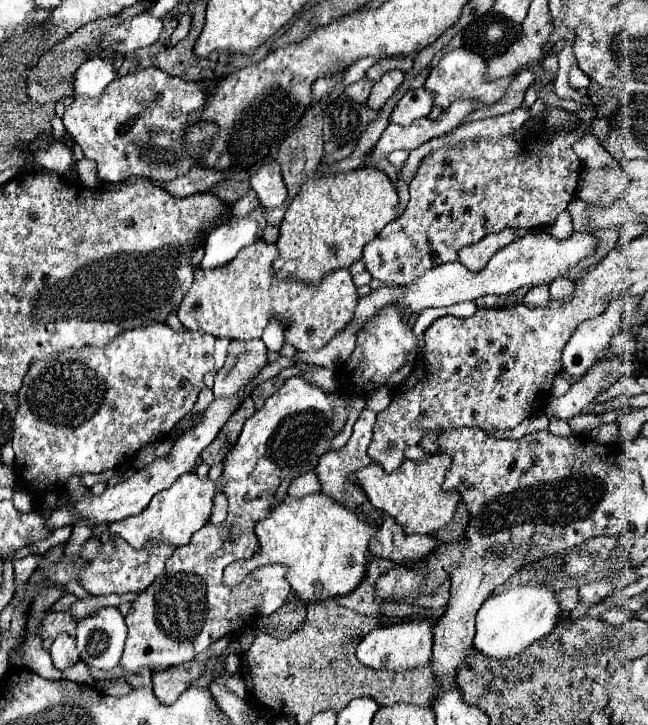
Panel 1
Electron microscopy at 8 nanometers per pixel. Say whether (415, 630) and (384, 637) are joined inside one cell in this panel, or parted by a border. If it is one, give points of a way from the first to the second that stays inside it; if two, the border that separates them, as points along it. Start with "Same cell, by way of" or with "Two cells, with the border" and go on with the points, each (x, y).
Same cell, by way of (401, 635)

